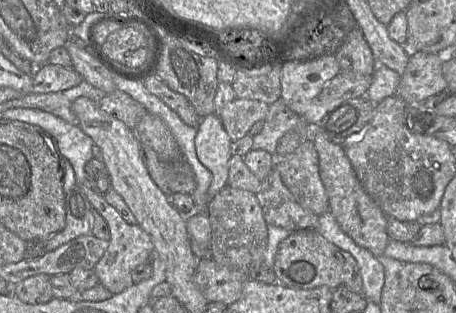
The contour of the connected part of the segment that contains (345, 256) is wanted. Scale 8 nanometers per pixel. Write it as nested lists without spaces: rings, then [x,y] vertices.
[[[299,230],[281,241],[278,245],[272,268],[276,282],[287,288],[309,290],[328,287],[335,290],[345,287],[362,294],[362,278],[358,264],[352,255],[324,238],[316,230]]]

